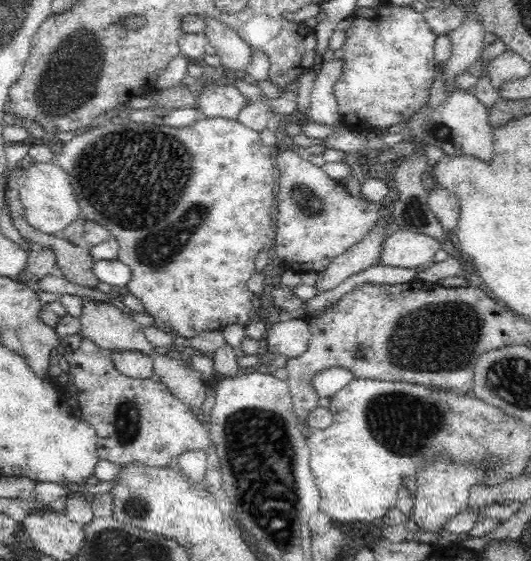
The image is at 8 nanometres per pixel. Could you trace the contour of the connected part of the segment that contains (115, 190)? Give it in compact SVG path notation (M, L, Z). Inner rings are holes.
M209 117L196 120L185 128L169 127L168 125L149 125L133 123L119 119L103 123L97 128L86 128L77 132L76 136L65 143L61 153L54 160L63 169L74 189L80 208L81 217L106 226L110 235L117 240L119 249L116 259L127 265L131 270L131 279L124 287L129 294L137 297L146 313L158 321L163 321L176 336L195 337L201 331L222 331L228 325L246 325L253 304L254 294L247 289L247 282L256 271L255 257L261 249L269 251L276 241L277 218L271 213L273 209L273 187L275 187L276 164L273 164L270 147L262 146L259 133L246 128L238 119Z

